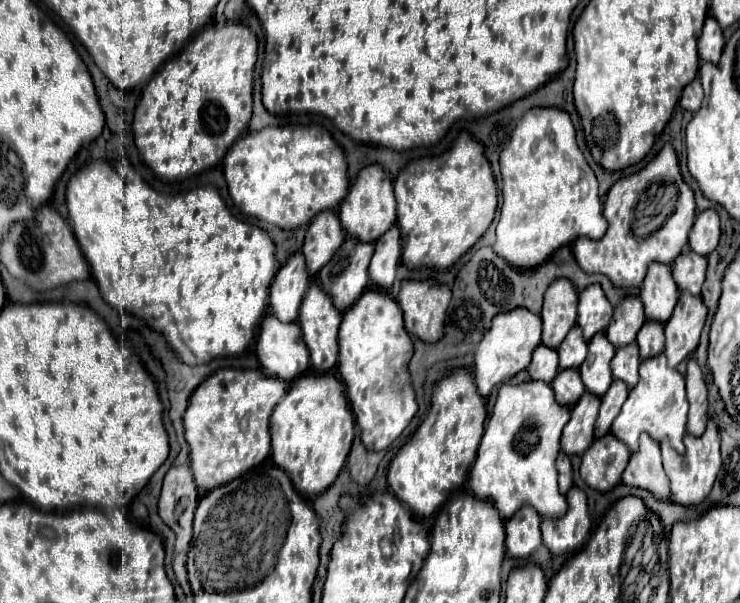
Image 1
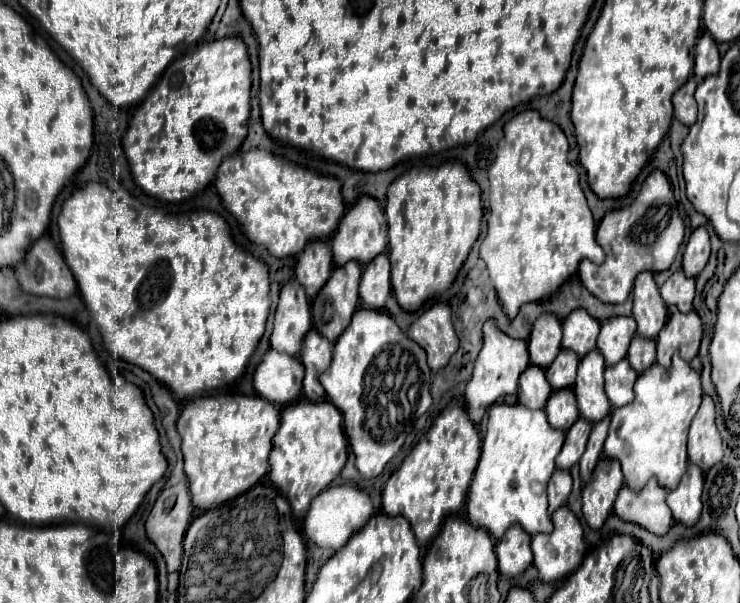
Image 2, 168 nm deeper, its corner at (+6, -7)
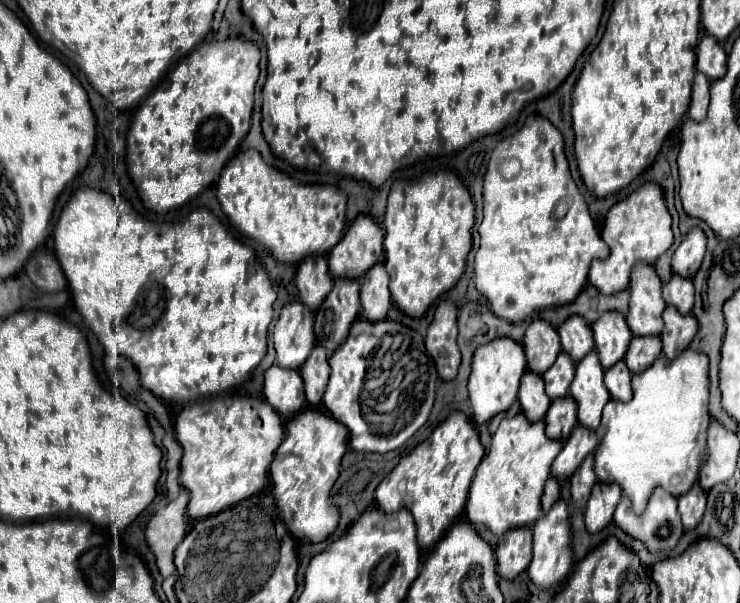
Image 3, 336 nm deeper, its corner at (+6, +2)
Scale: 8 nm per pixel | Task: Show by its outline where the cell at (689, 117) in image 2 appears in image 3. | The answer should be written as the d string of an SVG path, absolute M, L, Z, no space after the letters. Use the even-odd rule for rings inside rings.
M696 73L694 89L692 89L692 105L688 109L688 117L694 121L702 121L708 115L710 107L710 81L706 75Z

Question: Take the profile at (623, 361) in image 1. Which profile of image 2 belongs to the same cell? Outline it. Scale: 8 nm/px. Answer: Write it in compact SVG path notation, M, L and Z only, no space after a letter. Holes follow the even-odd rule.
M620 360L620 364L608 366L604 372L606 380L606 394L612 402L612 406L626 406L634 400L634 380L636 372L628 364L628 360Z

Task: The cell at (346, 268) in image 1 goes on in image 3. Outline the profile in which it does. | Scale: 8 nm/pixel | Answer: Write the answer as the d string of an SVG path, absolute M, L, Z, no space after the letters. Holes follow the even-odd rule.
M334 279L330 295L324 299L322 307L316 311L314 331L316 343L326 349L328 355L344 343L350 325L360 314L360 283L350 279Z

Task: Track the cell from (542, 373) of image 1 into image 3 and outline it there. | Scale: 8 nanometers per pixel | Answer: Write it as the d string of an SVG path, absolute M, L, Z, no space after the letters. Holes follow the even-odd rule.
M526 371L520 383L520 391L518 391L518 401L522 405L522 413L524 417L532 423L532 421L540 421L548 407L550 407L550 397L544 391L544 381L540 375Z

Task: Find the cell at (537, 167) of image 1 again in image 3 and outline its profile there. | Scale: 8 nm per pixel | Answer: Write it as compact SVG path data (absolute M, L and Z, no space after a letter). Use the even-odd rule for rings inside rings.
M530 115L524 121L524 127L518 133L506 137L504 141L500 141L494 147L494 153L492 153L486 171L486 179L484 179L484 219L480 223L478 233L480 233L480 247L478 247L476 257L474 257L474 283L476 283L476 289L480 291L480 295L490 305L490 311L496 317L500 317L500 319L504 319L508 323L522 323L532 313L538 313L538 311L542 311L546 307L558 307L560 303L568 303L568 301L576 299L576 295L584 289L584 283L588 283L588 269L590 269L592 259L606 259L610 255L608 245L602 241L602 237L600 237L600 233L598 233L598 229L596 229L596 225L594 225L594 221L592 221L592 217L588 213L586 201L582 199L580 191L576 189L576 183L570 177L568 161L566 161L566 155L564 155L564 139L562 139L560 131L546 117Z

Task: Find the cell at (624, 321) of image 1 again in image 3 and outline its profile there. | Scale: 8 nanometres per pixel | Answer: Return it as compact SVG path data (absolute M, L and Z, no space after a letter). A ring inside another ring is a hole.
M616 311L604 313L596 323L592 323L592 333L596 353L600 355L600 363L604 369L610 369L624 359L626 349L632 341L632 331L628 331L624 315Z

